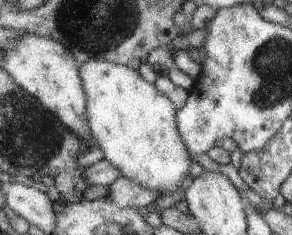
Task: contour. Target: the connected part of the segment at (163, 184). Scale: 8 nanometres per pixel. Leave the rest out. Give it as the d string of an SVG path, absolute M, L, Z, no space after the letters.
M106 58L87 61L80 64L79 68L87 97L87 120L93 138L104 152L104 158L114 164L114 167L120 168L126 179L159 191L162 195L168 195L180 186L186 188L191 181L188 172L194 161L194 154L189 152L178 131L178 110L174 102L160 92L155 84L144 80L138 70L129 68L128 65L114 63Z

